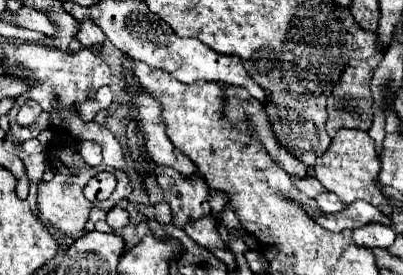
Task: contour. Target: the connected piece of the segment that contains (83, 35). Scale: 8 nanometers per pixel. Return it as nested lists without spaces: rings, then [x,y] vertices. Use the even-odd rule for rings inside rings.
[[[84,19],[80,25],[82,27],[78,29],[76,39],[82,43],[82,47],[94,47],[94,45],[100,45],[104,41],[102,29],[92,19]]]

